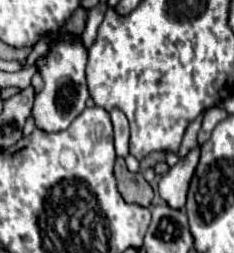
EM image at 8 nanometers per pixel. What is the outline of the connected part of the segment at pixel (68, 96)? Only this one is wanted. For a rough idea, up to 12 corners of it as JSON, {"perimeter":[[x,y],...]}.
{"perimeter":[[57,42],[41,58],[33,118],[65,130],[89,98],[83,42]]}

